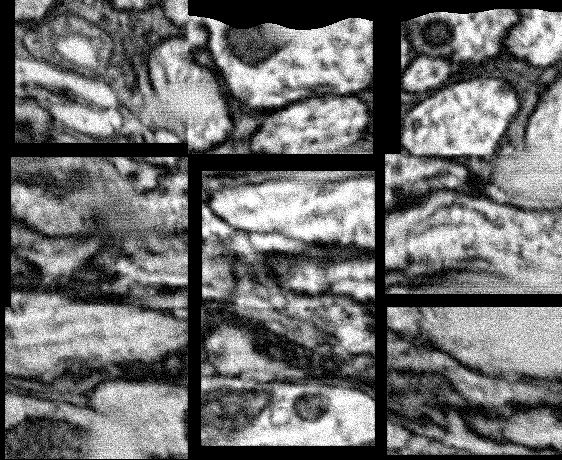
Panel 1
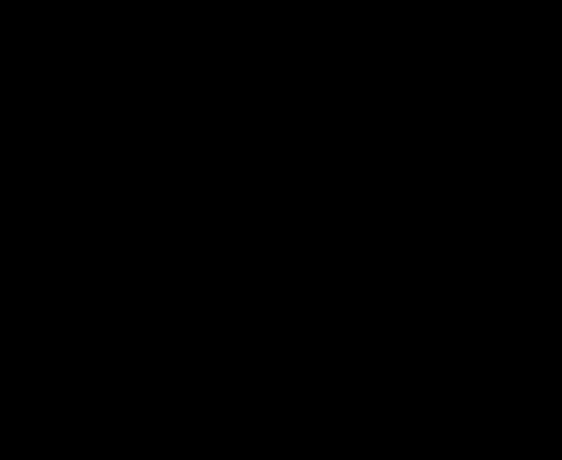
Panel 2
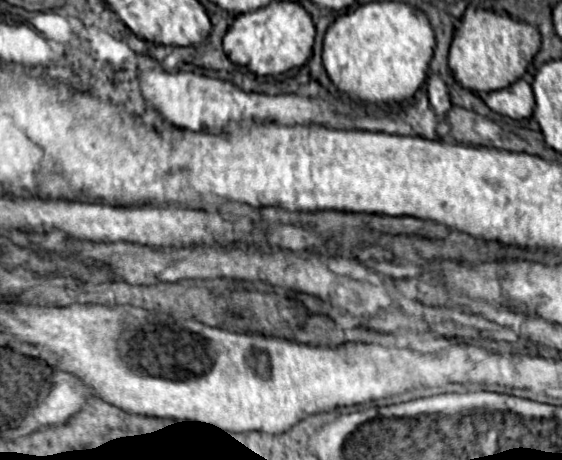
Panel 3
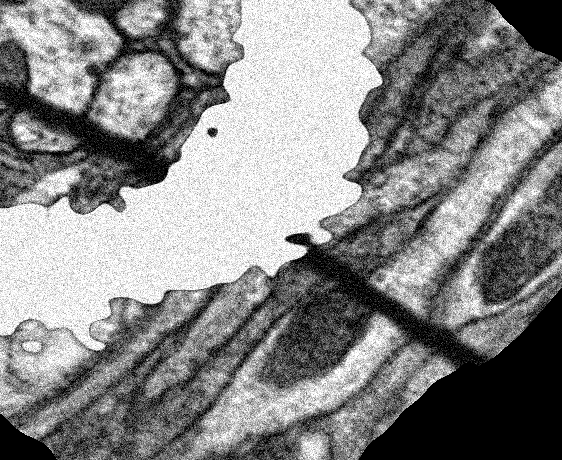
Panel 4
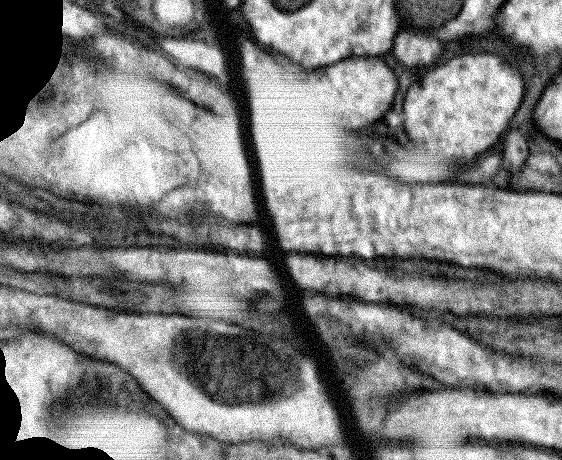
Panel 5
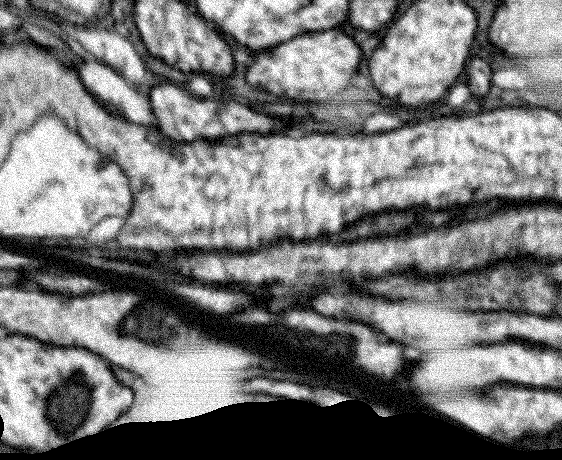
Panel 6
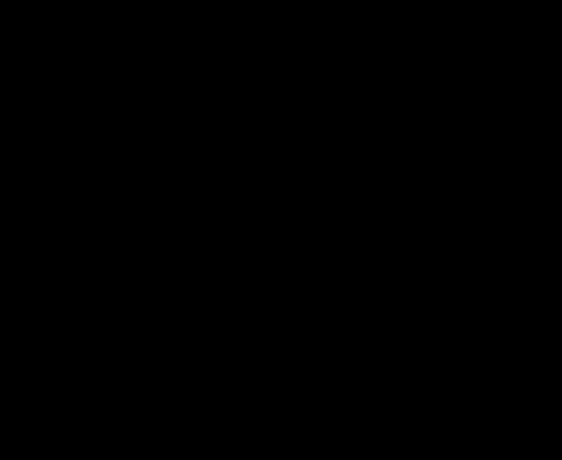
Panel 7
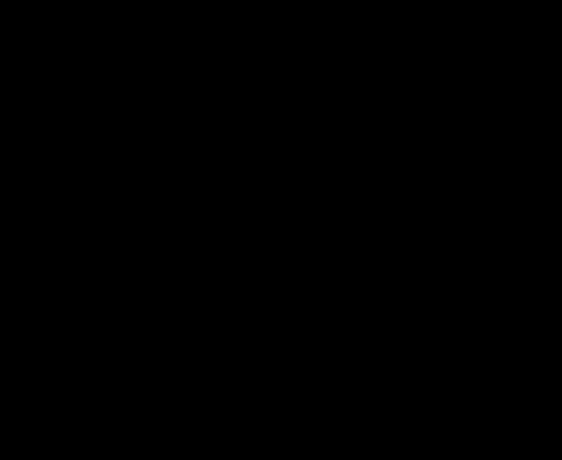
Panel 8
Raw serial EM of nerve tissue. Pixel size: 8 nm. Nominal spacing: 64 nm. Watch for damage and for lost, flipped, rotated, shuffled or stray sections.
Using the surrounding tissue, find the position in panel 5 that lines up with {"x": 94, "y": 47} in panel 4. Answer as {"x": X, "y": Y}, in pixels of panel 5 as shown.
{"x": 370, "y": 33}

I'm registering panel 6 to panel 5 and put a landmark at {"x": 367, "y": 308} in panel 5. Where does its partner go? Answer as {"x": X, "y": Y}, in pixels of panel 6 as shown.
{"x": 331, "y": 295}

